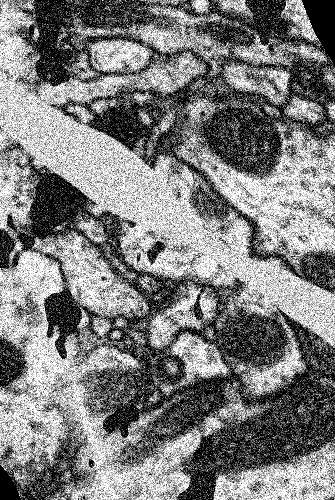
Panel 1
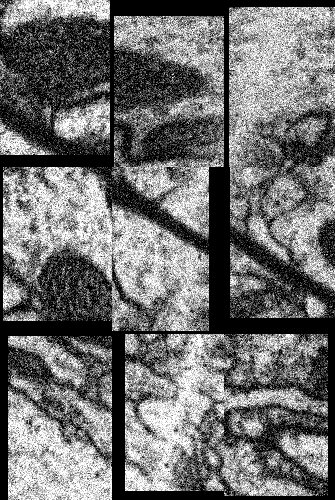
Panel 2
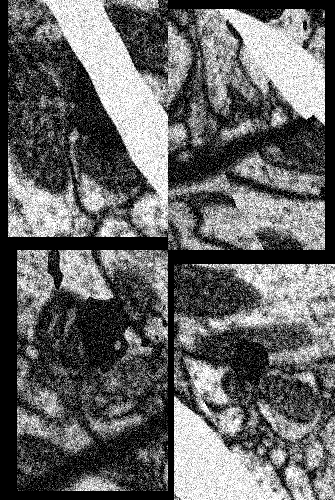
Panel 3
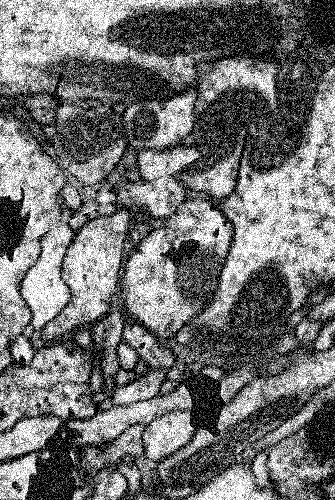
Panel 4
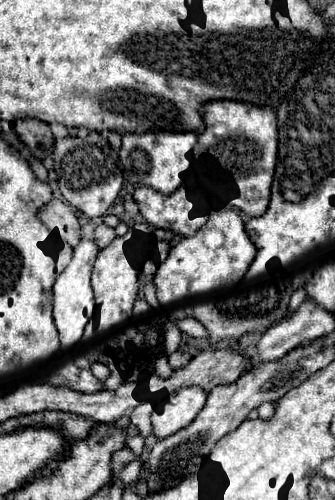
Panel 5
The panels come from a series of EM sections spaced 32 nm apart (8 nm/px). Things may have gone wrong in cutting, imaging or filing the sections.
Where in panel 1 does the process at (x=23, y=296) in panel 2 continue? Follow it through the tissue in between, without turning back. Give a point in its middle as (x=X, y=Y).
(x=310, y=112)

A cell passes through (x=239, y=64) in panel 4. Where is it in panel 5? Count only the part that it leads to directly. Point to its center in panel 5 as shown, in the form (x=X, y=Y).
(x=233, y=163)

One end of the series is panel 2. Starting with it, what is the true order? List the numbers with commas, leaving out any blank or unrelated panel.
2, 5, 1, 3, 4

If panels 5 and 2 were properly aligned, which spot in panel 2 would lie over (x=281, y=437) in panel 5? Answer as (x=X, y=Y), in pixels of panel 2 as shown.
(x=52, y=462)

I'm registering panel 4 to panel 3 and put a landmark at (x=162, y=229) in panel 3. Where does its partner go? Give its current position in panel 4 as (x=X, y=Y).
(x=153, y=206)

